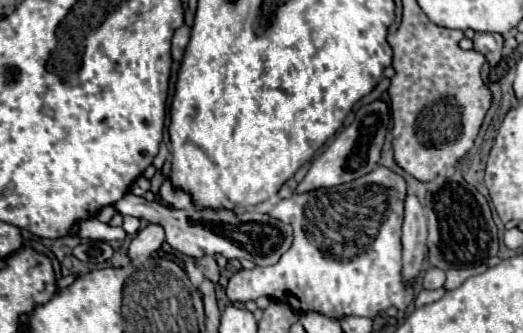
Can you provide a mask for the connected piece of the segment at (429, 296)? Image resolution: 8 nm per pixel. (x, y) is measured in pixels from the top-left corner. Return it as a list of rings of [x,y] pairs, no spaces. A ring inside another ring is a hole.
[[[437,288],[437,290],[421,290],[421,292],[417,294],[417,298],[415,298],[415,306],[421,308],[421,306],[425,306],[425,304],[431,304],[431,302],[439,300],[443,294],[445,294],[443,288]]]

